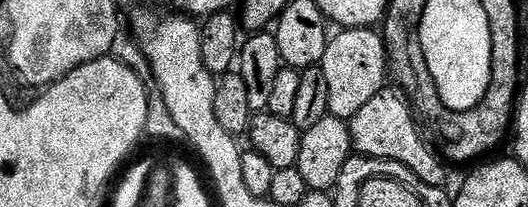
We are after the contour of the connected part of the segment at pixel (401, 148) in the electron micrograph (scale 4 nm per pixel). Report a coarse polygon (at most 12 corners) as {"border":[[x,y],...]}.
{"border":[[379,91],[350,120],[355,154],[444,187],[411,106]]}

